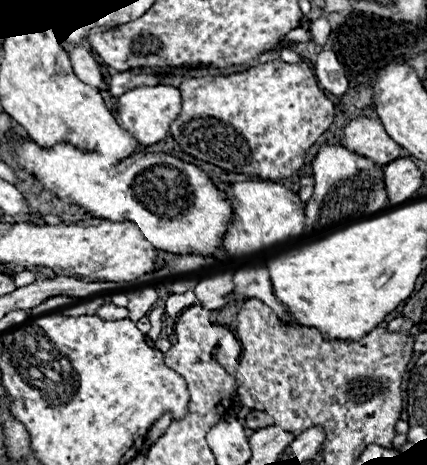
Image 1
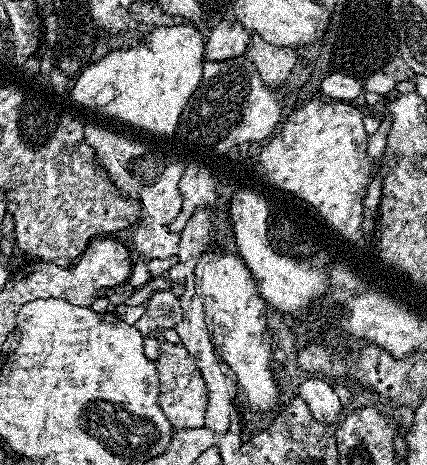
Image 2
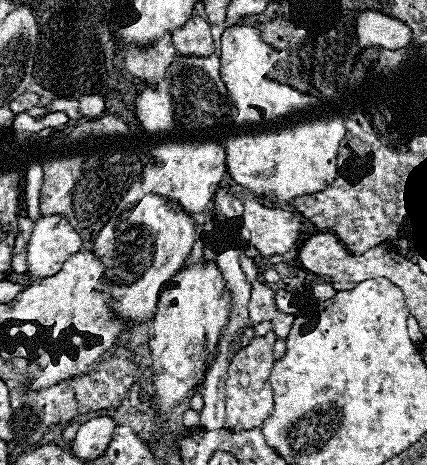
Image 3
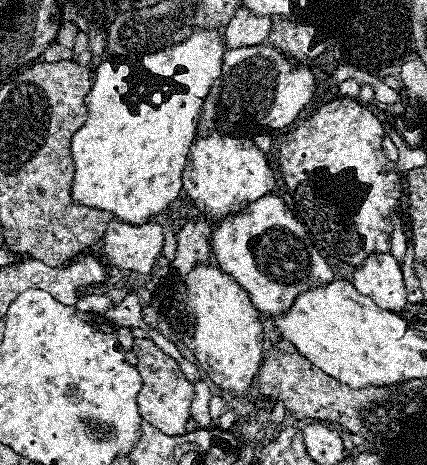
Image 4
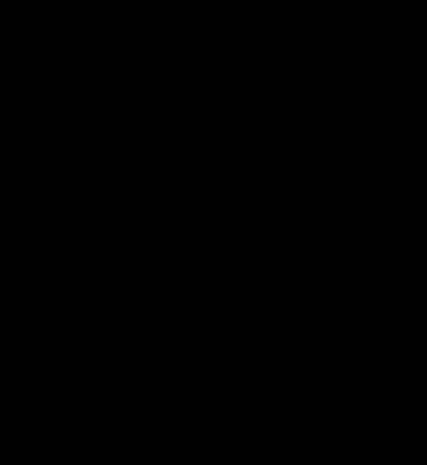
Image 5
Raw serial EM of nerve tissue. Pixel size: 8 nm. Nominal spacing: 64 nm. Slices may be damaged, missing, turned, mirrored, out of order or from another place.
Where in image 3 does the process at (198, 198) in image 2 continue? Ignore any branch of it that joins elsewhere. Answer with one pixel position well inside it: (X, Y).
(224, 205)

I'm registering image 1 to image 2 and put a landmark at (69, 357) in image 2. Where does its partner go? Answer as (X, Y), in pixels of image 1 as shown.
(123, 388)

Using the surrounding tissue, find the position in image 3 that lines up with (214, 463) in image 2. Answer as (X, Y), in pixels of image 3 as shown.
(215, 464)

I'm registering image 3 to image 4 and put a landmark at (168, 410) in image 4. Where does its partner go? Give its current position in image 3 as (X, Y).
(246, 409)

